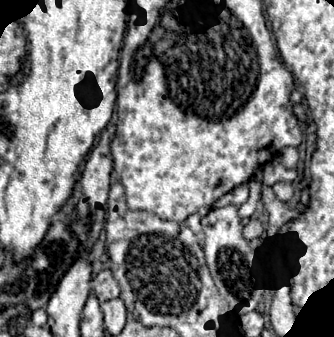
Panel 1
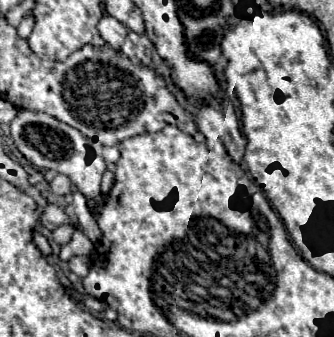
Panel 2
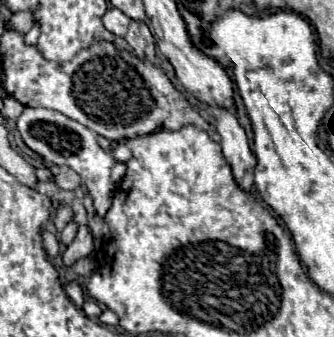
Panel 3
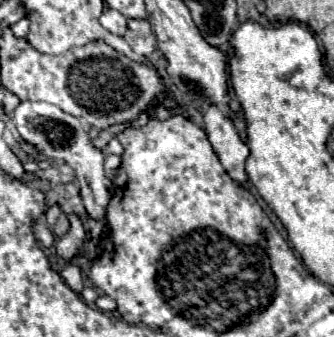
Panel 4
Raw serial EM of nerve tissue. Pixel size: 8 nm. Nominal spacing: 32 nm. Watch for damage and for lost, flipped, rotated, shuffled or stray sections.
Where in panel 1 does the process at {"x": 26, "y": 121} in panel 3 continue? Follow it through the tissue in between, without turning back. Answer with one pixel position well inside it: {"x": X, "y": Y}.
{"x": 238, "y": 271}

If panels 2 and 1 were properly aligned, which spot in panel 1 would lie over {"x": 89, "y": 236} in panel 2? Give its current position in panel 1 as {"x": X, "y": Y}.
{"x": 264, "y": 173}

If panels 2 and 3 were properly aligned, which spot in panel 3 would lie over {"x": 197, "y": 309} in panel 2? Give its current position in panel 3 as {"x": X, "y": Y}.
{"x": 210, "y": 318}

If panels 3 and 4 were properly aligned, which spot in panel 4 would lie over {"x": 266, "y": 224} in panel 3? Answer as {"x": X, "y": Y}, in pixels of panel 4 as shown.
{"x": 257, "y": 215}

